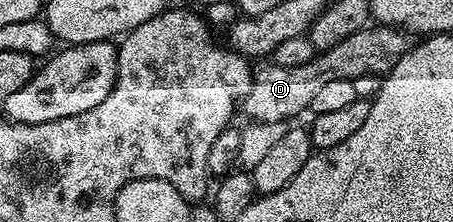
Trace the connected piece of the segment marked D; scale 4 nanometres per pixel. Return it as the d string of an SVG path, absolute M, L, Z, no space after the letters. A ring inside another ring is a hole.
M392 25L366 27L355 31L355 35L347 35L343 43L335 43L335 47L320 50L309 62L302 66L285 67L274 63L265 63L253 74L251 89L243 102L243 113L249 116L250 122L285 123L288 117L297 117L308 110L309 97L323 87L323 83L331 83L331 79L347 79L354 81L359 75L375 75L381 77L389 73L403 55L413 48L414 38L404 29Z

